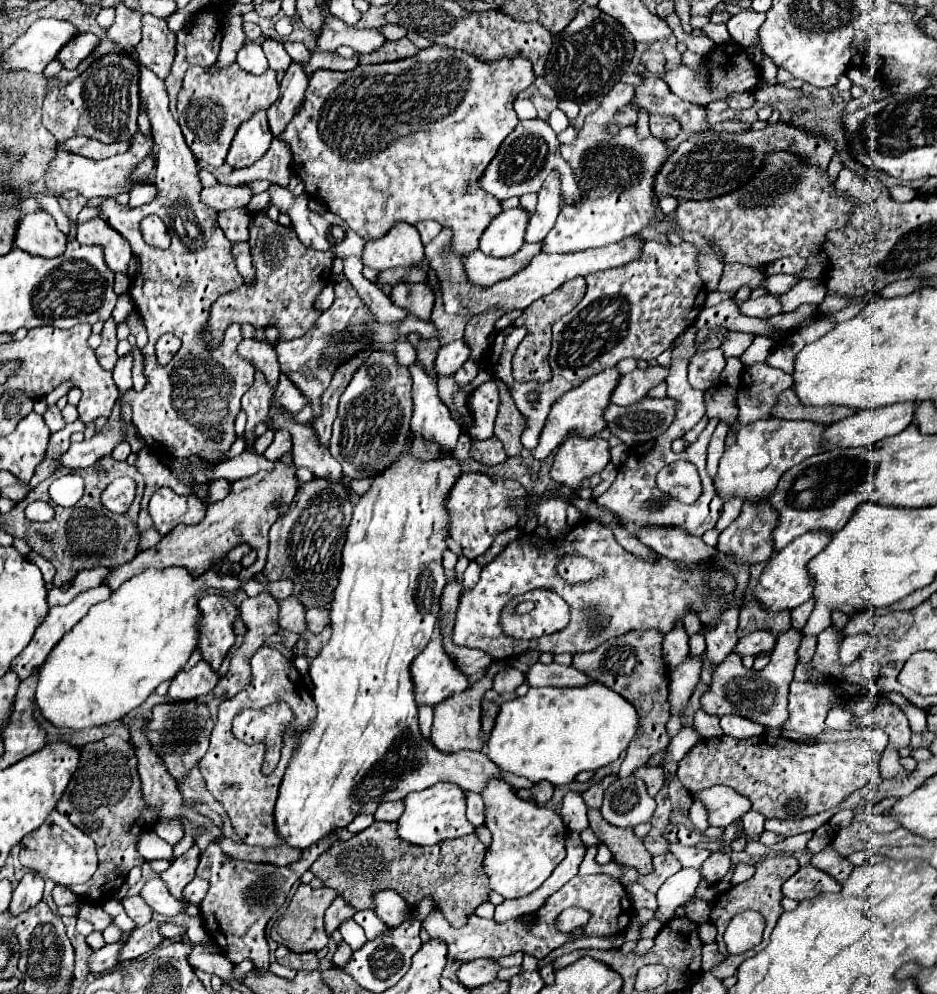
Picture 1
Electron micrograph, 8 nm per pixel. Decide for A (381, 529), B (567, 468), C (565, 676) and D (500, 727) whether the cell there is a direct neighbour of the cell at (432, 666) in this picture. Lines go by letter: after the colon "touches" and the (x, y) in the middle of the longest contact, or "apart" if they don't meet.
A: touches (411, 673)
B: apart
C: apart
D: apart

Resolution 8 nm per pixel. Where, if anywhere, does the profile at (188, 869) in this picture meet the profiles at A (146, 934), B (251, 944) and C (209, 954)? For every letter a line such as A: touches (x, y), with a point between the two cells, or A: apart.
A: apart
B: touches (197, 865)
C: apart

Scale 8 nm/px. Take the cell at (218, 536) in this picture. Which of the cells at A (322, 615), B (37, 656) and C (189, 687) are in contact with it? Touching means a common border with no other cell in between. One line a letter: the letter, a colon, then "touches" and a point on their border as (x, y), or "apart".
A: apart
B: touches (107, 586)
C: apart

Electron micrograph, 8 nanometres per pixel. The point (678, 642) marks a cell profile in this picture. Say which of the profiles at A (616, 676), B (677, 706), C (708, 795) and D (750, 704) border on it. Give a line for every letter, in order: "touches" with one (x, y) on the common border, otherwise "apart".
A: touches (665, 664)
B: touches (680, 662)
C: apart
D: apart

